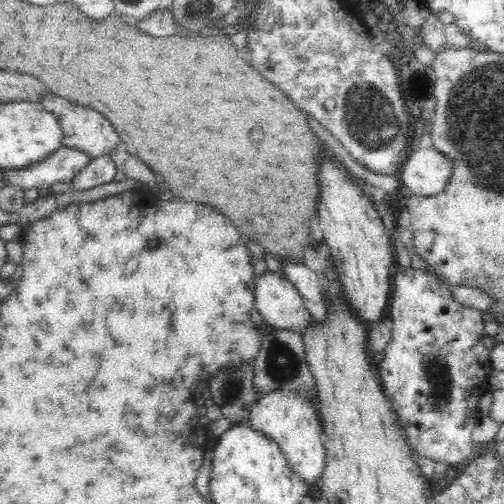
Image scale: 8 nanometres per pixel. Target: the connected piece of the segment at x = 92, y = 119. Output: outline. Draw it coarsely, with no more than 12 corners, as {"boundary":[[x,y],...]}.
{"boundary":[[56,94],[38,102],[62,129],[62,146],[93,159],[120,143],[96,110]]}

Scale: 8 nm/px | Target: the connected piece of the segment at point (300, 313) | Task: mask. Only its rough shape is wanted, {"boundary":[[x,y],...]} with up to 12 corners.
{"boundary":[[278,272],[255,275],[254,309],[270,329],[313,322],[296,287]]}

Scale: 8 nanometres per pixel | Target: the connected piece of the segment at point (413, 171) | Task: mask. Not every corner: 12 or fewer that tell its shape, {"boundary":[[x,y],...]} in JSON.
{"boundary":[[432,146],[410,151],[398,177],[412,196],[444,190],[452,165]]}

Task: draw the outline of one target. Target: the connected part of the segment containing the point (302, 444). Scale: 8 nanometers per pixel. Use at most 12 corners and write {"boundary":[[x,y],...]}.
{"boundary":[[280,386],[246,420],[312,490],[325,462],[314,399]]}

